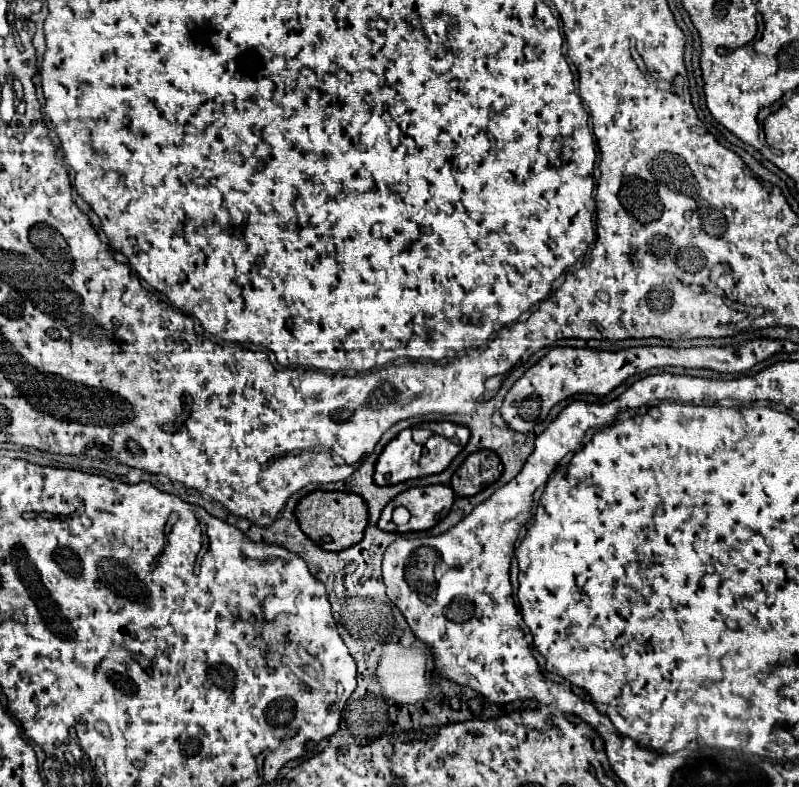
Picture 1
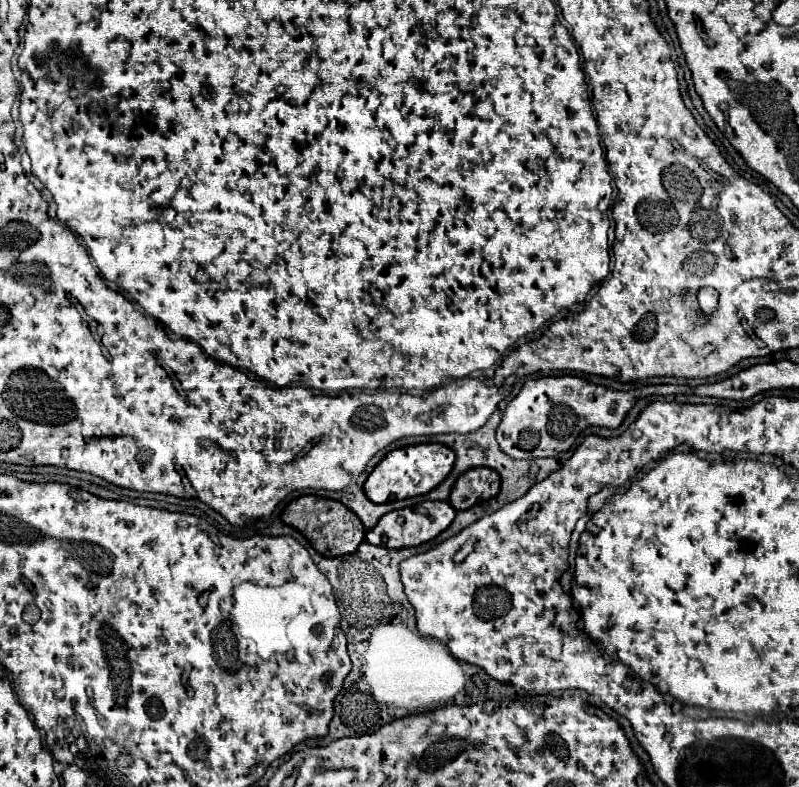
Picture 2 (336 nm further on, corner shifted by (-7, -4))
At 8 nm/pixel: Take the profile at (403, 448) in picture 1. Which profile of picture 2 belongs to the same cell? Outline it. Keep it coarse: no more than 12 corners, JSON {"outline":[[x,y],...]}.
{"outline":[[391,450],[363,484],[375,504],[427,494],[451,468],[453,450]]}

